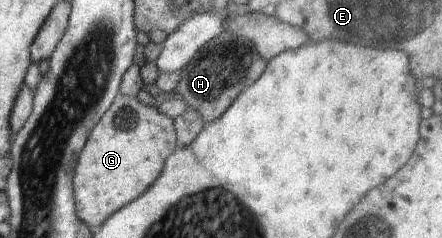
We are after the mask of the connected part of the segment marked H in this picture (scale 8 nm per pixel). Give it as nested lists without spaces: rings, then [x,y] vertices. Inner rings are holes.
[[[224,31],[199,48],[193,58],[182,68],[179,72],[180,79],[176,91],[188,103],[189,108],[199,111],[202,118],[208,123],[218,119],[233,104],[239,93],[251,86],[251,83],[254,83],[263,74],[267,63],[263,56],[257,54],[257,48],[251,40],[243,37],[235,38],[233,34],[225,34]]]

